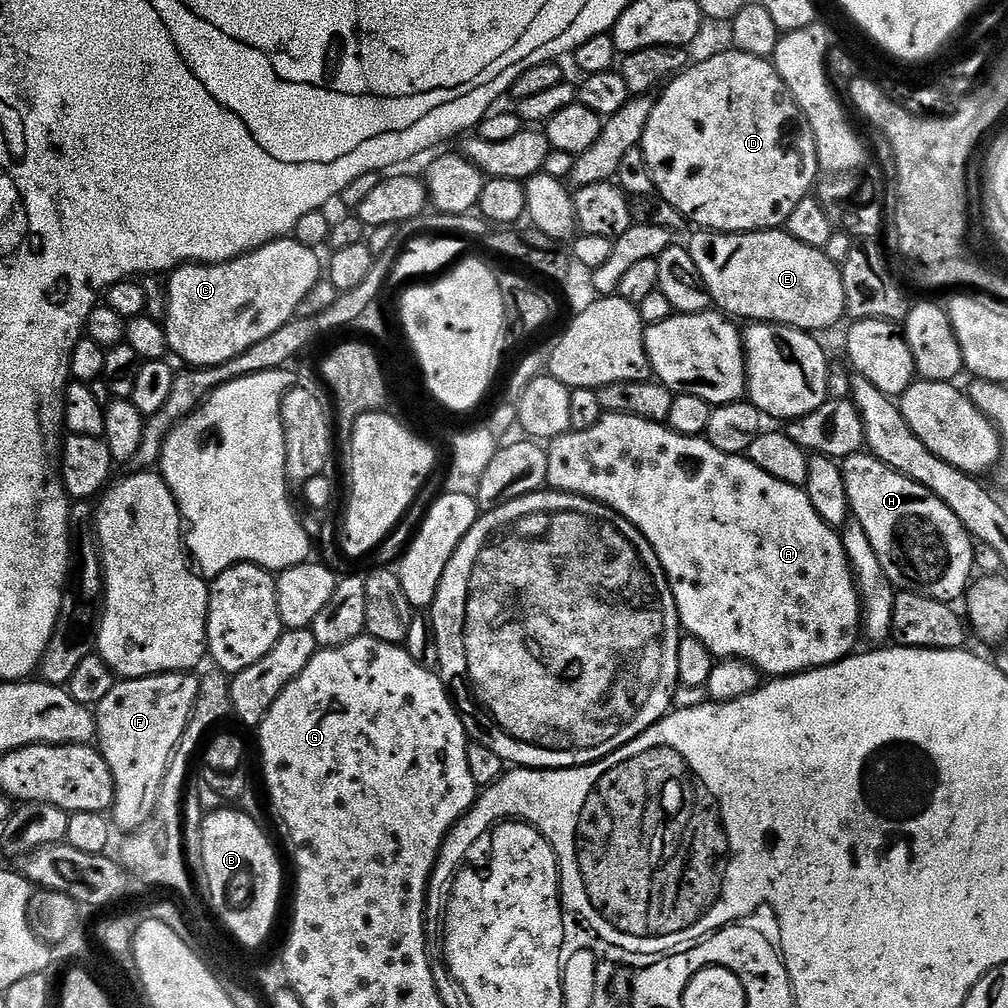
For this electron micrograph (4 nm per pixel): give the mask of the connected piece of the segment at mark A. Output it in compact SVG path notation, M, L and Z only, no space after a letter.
M607 414L598 422L598 426L594 426L590 430L582 430L581 432L569 431L565 436L560 436L547 445L548 449L548 483L549 489L558 492L573 492L576 496L585 496L591 500L597 500L600 504L605 504L608 508L612 508L618 514L622 514L622 518L626 518L644 535L646 542L650 542L650 546L654 550L654 554L658 554L658 562L662 562L662 570L668 576L668 585L674 594L674 602L676 609L680 615L680 627L685 633L694 638L698 638L702 642L702 646L706 646L706 650L710 650L713 657L720 660L744 660L748 664L752 664L760 674L768 678L779 678L781 676L793 676L795 672L806 672L809 668L825 668L827 664L837 664L839 660L844 660L847 656L853 655L856 639L862 636L862 609L859 590L856 586L856 580L852 574L851 564L848 561L846 550L843 549L841 533L837 529L831 528L826 522L822 522L822 518L818 518L818 510L814 510L814 506L810 502L807 491L804 488L795 488L786 482L778 482L778 478L770 478L770 474L766 474L766 470L758 470L758 466L754 466L754 462L750 462L747 455L741 454L731 456L722 450L718 450L707 438L700 436L683 436L671 430L664 424L655 424L649 420L642 418L634 418L633 416L609 416Z

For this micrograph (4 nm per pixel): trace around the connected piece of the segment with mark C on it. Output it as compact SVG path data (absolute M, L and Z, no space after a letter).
M281 238L226 264L186 264L175 269L167 277L168 313L162 323L171 355L185 360L185 365L209 368L230 362L230 358L238 358L250 346L258 346L262 338L270 338L274 330L294 319L302 306L302 298L322 278L322 260L320 264L316 255L317 249L299 244L295 238Z

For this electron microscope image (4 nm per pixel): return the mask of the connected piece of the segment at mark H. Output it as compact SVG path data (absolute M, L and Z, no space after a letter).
M848 456L842 461L842 471L851 515L862 522L889 582L897 589L917 592L944 604L956 602L959 596L961 599L973 579L976 548L954 510L918 482L883 464L877 456Z

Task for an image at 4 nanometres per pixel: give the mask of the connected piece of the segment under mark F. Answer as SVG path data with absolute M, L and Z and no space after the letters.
M164 672L160 676L147 676L137 680L121 679L114 690L110 690L110 694L106 694L106 698L95 705L95 743L98 751L106 758L106 766L110 766L110 774L114 778L114 802L110 809L110 819L119 831L121 828L121 833L137 832L154 814L168 763L180 744L186 722L190 722L199 685L200 676L192 672Z

